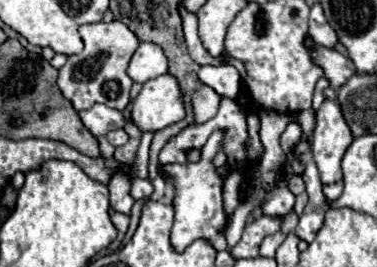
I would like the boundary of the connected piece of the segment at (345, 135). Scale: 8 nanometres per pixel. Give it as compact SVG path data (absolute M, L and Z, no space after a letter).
M323 100L317 110L317 126L313 132L313 158L323 184L341 180L341 158L353 142L351 130L335 100Z

